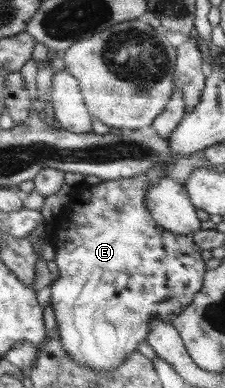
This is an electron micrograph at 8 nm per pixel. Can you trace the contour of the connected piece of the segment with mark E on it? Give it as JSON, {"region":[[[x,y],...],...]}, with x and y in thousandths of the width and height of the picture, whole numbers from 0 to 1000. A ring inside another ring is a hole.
{"region":[[[698,438],[600,454],[587,459],[542,459],[524,464],[453,464],[431,477],[369,474],[329,482],[307,497],[307,518],[276,536],[271,549],[249,559],[227,580],[244,585],[244,601],[218,611],[227,631],[249,652],[249,688],[267,701],[267,719],[240,719],[227,732],[222,773],[231,773],[231,796],[240,796],[240,817],[249,817],[249,838],[258,838],[258,871],[276,884],[276,899],[293,905],[302,920],[329,925],[329,936],[347,941],[391,941],[418,956],[489,956],[516,951],[524,941],[542,941],[596,905],[609,905],[631,879],[649,879],[667,858],[667,827],[711,822],[729,832],[760,832],[809,796],[836,794],[862,773],[862,765],[902,745],[916,714],[916,678],[889,657],[889,637],[862,631],[853,606],[729,606],[738,590],[702,580],[693,564],[676,559],[658,534],[644,528],[644,503],[653,482],[733,454],[720,454]]]}

